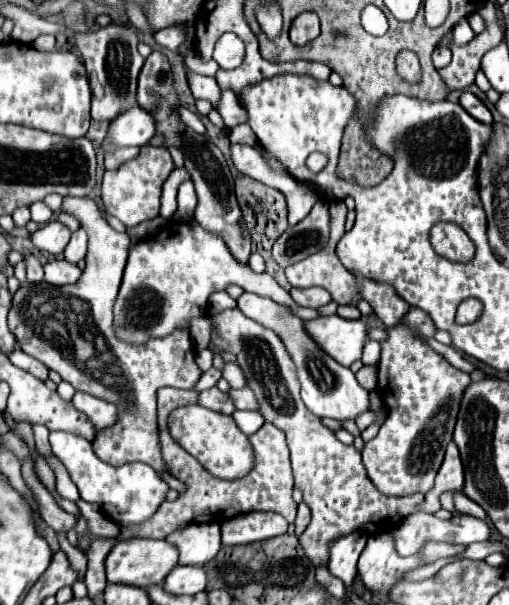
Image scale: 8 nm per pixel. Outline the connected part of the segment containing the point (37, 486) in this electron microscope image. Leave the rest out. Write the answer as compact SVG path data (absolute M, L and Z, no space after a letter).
M29 455L21 467L22 477L38 503L43 521L56 533L67 535L76 523L75 516L64 511L33 470L33 457Z

